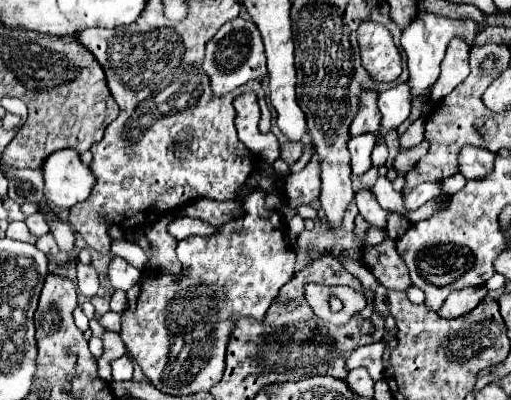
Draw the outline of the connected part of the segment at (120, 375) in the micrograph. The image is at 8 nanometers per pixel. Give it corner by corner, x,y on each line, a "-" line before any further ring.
126,355
111,362
112,377
114,381
125,381
132,379
133,365

